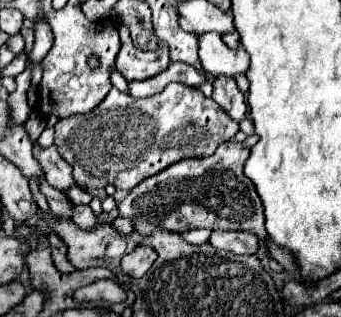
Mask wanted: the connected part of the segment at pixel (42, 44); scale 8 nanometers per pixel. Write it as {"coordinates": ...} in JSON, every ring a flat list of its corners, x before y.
{"coordinates":[[39,21,35,25,35,45,33,45,33,51,31,51,31,59,39,63,43,59,43,53,49,51,51,43,53,43,53,35,51,35,49,25,45,21]]}

